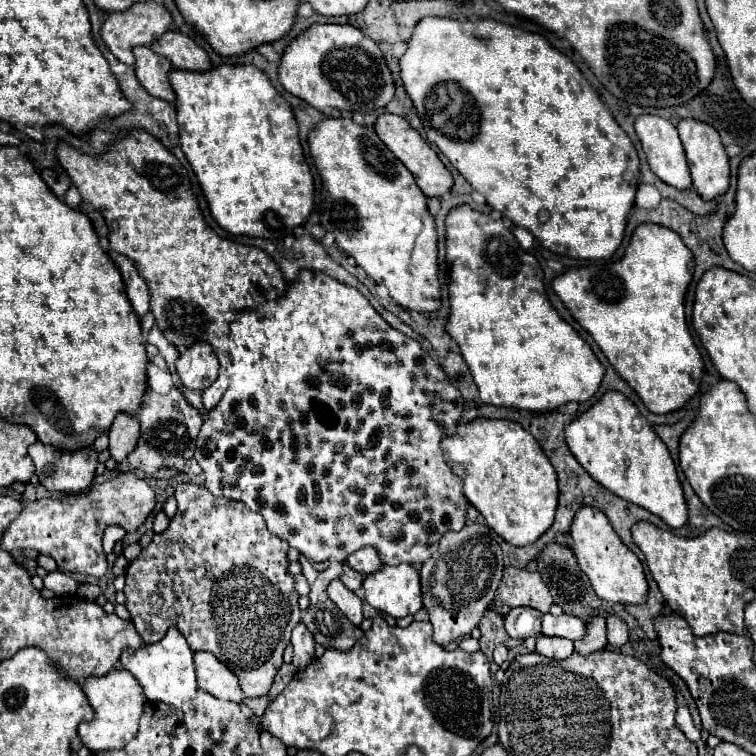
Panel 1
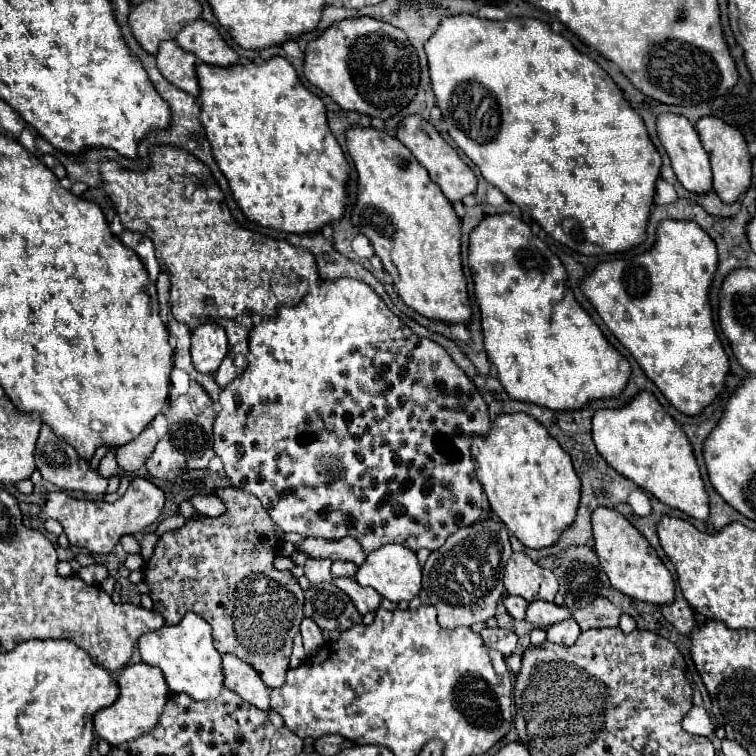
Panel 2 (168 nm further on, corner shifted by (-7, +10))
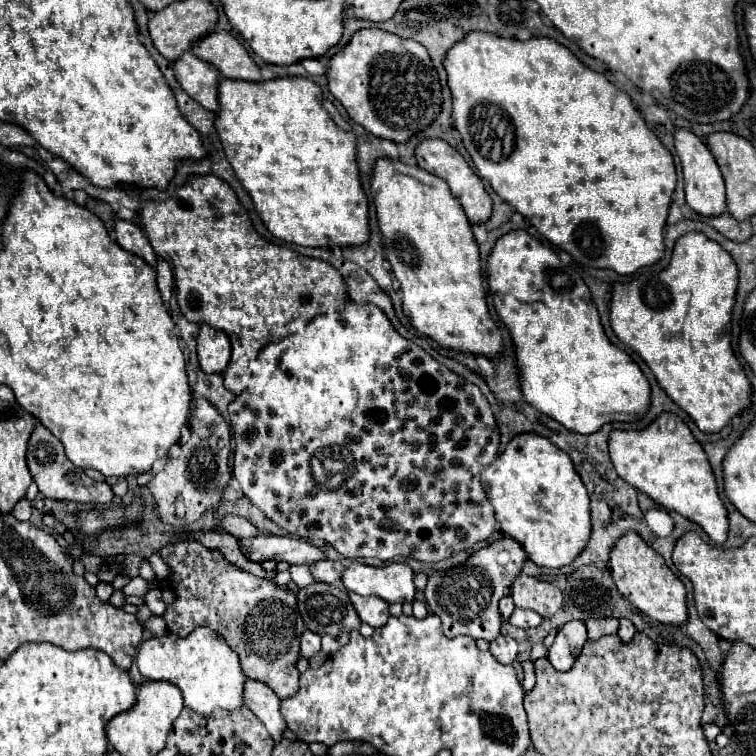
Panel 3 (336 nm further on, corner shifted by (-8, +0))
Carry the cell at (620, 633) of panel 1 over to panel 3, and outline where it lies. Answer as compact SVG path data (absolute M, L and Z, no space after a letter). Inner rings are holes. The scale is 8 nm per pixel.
M625 618L619 620L619 632L617 632L617 636L621 638L621 642L629 642L635 632L637 632L637 630L635 630L635 626L633 626L629 620L625 620Z

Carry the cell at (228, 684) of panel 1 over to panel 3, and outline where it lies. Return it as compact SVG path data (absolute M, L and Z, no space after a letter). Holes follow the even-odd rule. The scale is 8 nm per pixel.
M247 680L243 696L245 696L245 706L267 726L275 744L279 744L283 732L287 730L287 724L285 718L281 716L281 700L275 696L275 692L271 692L269 686L257 680Z

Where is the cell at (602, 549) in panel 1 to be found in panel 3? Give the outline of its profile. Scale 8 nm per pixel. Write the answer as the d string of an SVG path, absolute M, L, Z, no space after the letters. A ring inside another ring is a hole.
M627 532L621 536L611 550L611 574L619 592L635 604L643 614L653 616L653 620L669 626L681 626L687 620L687 590L679 576L665 564L651 546L643 542L637 532Z

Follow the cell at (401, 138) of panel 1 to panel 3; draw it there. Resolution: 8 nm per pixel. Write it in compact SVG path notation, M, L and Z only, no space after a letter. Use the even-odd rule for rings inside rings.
M423 140L417 150L415 150L415 158L417 158L417 164L427 170L429 174L435 174L439 178L443 178L449 188L451 188L451 194L457 196L457 200L461 202L467 218L471 224L485 224L489 218L491 218L491 196L487 194L485 186L483 186L483 180L471 170L471 166L467 164L467 160L455 150L451 148L447 142L443 140Z

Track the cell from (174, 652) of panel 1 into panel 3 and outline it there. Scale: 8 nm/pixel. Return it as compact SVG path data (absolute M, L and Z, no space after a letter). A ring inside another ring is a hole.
M197 628L189 636L163 634L145 640L137 654L139 672L153 682L171 682L183 692L187 708L209 716L215 708L237 710L243 708L245 674L239 664L239 656L225 644L225 638L209 628Z

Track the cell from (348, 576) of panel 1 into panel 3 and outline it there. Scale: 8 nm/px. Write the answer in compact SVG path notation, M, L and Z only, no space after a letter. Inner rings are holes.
M321 560L317 564L309 566L311 576L317 582L327 582L327 584L341 584L341 572L345 570L341 562L333 562L333 560Z

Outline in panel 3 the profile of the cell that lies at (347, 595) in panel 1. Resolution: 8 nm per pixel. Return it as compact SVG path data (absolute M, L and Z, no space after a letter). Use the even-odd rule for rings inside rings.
M349 592L349 598L361 618L361 622L367 622L373 628L381 628L389 620L389 604L377 596L357 596Z

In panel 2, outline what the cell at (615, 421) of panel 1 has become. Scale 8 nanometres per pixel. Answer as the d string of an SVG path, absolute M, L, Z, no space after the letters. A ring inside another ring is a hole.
M638 392L620 408L598 410L592 418L592 442L598 454L616 472L632 480L638 488L656 496L662 504L696 520L708 518L708 494L704 490L692 446L682 428L658 404L652 392Z

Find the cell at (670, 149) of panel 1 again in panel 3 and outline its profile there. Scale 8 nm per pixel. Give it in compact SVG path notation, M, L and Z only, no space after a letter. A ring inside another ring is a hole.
M679 128L675 132L675 148L677 148L677 154L681 158L683 178L685 178L685 194L687 194L687 204L691 206L691 210L695 210L701 216L723 214L727 210L725 184L723 184L723 176L719 172L719 166L717 166L713 154L709 152L707 144L701 138L697 138L693 132Z

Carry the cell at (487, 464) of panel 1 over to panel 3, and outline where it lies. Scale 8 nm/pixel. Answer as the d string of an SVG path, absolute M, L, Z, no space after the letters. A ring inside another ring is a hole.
M537 434L515 436L505 452L485 468L483 482L501 532L517 540L531 562L563 568L585 550L591 536L589 494L569 456L553 442Z

